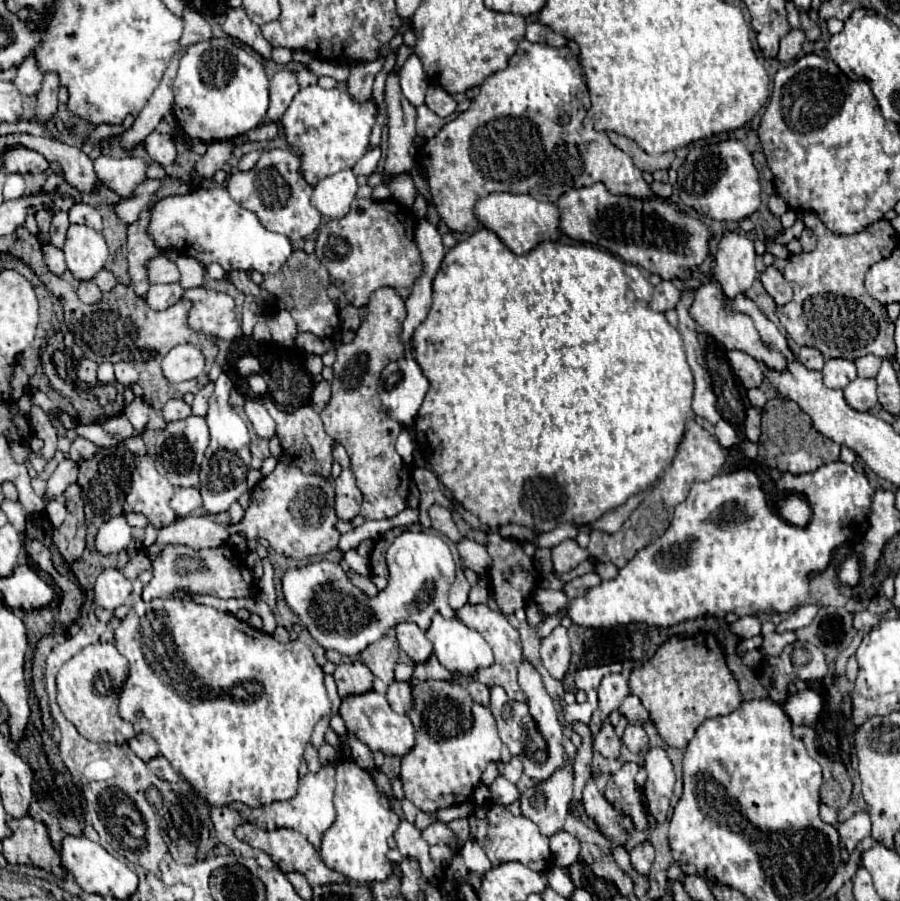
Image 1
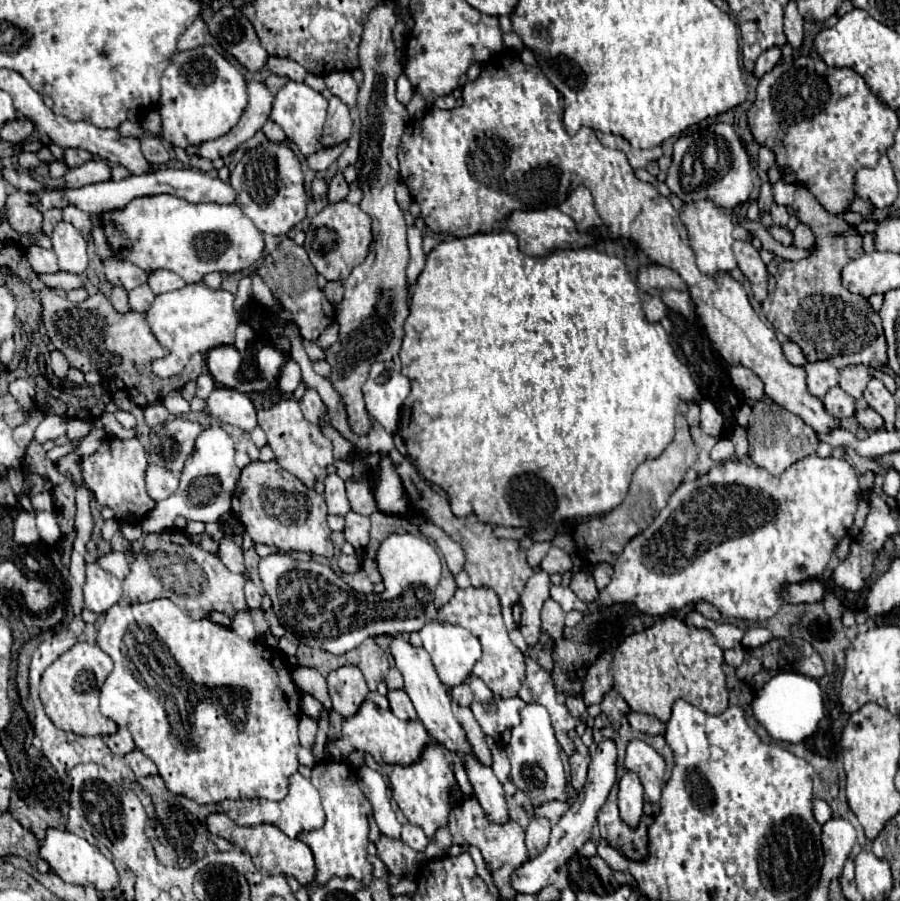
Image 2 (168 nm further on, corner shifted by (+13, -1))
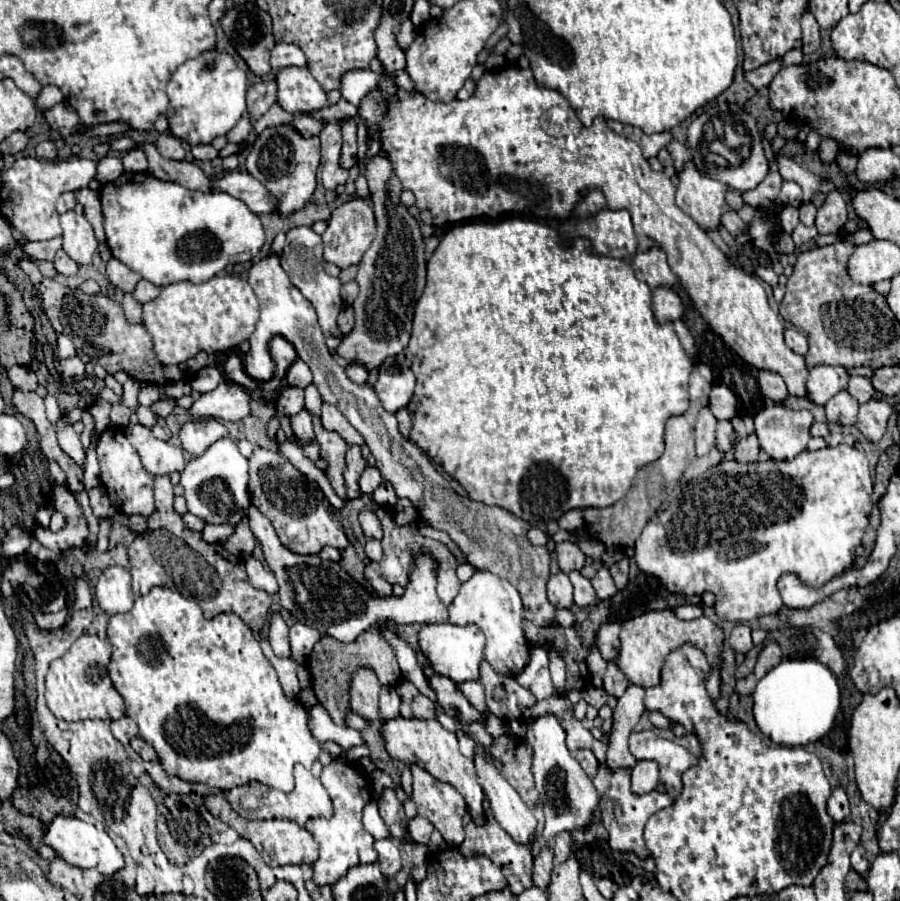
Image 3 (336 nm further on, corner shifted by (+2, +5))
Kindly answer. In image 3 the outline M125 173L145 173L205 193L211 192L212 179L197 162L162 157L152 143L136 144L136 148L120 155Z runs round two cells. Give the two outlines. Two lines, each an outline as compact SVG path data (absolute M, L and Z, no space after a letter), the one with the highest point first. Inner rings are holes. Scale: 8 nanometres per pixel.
M152 143L136 144L136 148L146 156L149 175L205 193L211 192L212 179L207 177L197 162L175 160L162 157Z
M131 149L120 155L125 173L145 173L148 169L146 156L139 149Z

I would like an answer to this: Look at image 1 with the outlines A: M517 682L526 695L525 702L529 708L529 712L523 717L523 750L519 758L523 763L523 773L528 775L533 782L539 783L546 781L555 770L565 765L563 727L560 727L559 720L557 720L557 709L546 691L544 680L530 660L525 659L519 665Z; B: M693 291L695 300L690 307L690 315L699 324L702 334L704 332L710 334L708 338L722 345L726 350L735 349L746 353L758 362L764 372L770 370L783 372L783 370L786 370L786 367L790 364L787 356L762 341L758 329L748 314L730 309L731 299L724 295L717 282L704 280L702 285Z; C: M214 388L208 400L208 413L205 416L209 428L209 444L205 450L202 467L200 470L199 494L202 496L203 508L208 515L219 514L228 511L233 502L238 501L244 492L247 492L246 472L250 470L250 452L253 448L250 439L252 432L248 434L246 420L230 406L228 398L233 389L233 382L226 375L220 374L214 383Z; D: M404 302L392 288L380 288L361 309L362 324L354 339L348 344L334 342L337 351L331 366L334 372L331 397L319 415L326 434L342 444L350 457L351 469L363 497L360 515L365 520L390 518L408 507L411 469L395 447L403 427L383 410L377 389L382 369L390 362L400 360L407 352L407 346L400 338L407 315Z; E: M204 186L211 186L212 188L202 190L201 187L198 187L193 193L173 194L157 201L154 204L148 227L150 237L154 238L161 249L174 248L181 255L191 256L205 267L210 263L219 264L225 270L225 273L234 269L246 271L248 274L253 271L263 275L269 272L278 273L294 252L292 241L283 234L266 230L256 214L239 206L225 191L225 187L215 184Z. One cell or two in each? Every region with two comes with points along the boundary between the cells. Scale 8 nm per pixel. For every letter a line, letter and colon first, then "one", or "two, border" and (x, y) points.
A: one
B: one
C: one
D: one
E: one

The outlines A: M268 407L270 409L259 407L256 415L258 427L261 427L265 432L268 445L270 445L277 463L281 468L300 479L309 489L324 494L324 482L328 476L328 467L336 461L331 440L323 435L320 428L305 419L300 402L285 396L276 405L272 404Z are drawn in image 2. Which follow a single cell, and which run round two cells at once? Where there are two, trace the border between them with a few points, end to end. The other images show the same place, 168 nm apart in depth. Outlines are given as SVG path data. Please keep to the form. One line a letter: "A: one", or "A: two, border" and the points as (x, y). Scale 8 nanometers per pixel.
A: one

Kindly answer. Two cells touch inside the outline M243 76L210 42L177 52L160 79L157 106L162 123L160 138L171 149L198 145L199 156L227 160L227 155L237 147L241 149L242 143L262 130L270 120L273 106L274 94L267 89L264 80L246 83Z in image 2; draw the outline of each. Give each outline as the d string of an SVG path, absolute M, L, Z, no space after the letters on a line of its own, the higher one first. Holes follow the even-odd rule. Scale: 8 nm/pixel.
M210 42L177 52L160 79L157 106L162 123L160 138L171 149L186 149L229 133L247 107L247 83L243 76L236 65L218 53Z
M264 80L247 83L247 107L237 125L219 139L206 141L199 145L198 155L209 160L218 158L228 159L235 149L241 149L242 143L253 138L258 130L262 130L266 121L270 120L274 94L267 89Z

